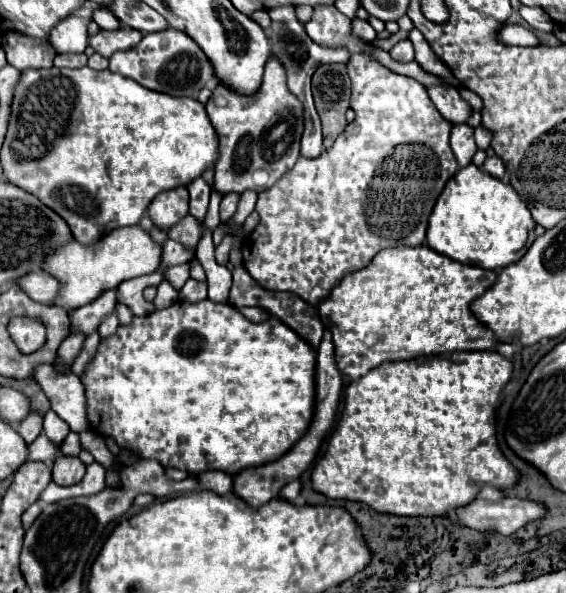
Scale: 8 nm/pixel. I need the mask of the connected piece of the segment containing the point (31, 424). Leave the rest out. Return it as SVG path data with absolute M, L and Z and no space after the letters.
M32 411L32 413L20 423L18 433L20 433L28 443L32 443L32 441L42 433L42 423L44 423L44 415L38 413L38 411Z

